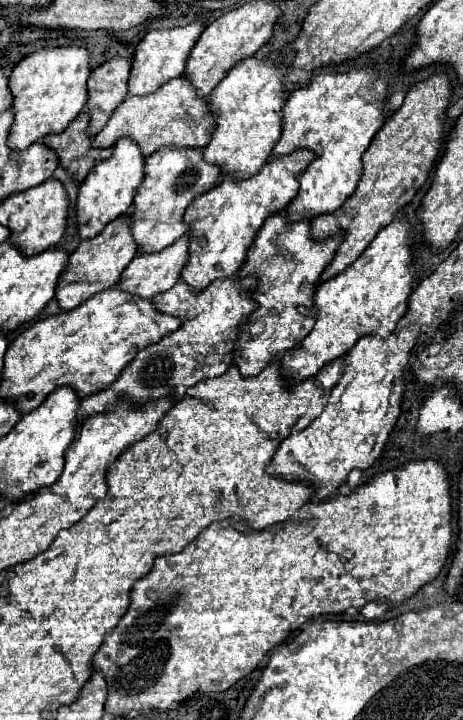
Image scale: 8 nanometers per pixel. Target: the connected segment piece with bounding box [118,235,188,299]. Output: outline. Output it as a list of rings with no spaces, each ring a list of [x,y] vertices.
[[[180,237],[174,245],[154,255],[138,255],[126,265],[118,287],[130,295],[152,299],[180,281],[180,271],[188,259],[188,239]]]

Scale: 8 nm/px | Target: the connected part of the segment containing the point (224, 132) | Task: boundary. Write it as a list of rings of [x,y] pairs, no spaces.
[[[246,57],[240,61],[208,95],[210,113],[216,117],[216,127],[212,131],[210,143],[202,149],[204,161],[218,165],[220,173],[232,177],[234,181],[248,179],[256,175],[268,161],[272,147],[282,133],[282,107],[286,95],[282,93],[284,65],[272,63],[268,59]]]

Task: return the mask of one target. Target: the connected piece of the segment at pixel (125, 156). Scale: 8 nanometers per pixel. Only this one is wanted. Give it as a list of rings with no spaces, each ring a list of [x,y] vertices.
[[[120,139],[114,145],[112,157],[98,163],[92,173],[84,179],[76,197],[76,227],[82,239],[92,239],[110,221],[126,215],[130,211],[136,187],[144,179],[144,157],[132,139]]]

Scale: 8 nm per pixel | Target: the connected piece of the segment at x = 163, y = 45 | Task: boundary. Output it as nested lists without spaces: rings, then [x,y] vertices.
[[[190,23],[186,27],[174,27],[174,29],[156,29],[150,31],[136,47],[132,69],[130,69],[130,81],[128,81],[128,95],[148,95],[154,93],[158,87],[168,83],[174,77],[180,77],[186,67],[186,59],[200,37],[204,27],[200,23]]]

